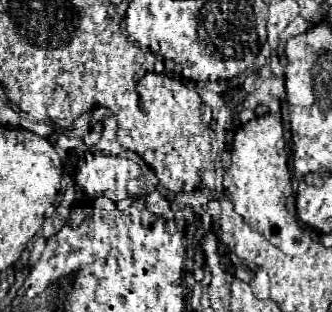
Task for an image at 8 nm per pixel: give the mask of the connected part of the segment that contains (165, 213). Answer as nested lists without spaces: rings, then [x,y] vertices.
[[[155,189],[149,197],[147,197],[147,209],[157,217],[157,219],[163,219],[163,221],[173,221],[173,211],[171,211],[171,205],[165,197],[161,197],[161,193]]]

